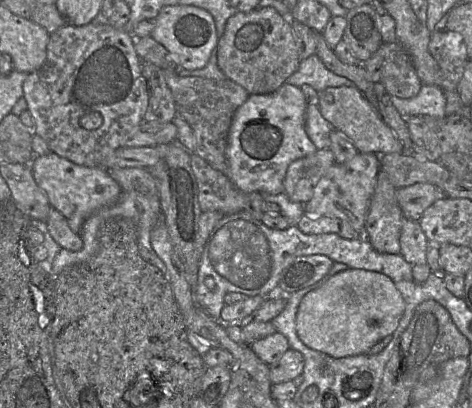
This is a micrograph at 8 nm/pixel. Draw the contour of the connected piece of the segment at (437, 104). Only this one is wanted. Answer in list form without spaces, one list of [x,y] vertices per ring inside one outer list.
[[[422,85],[419,93],[410,99],[390,96],[396,110],[405,118],[412,116],[446,117],[446,99],[443,90],[434,85]]]

